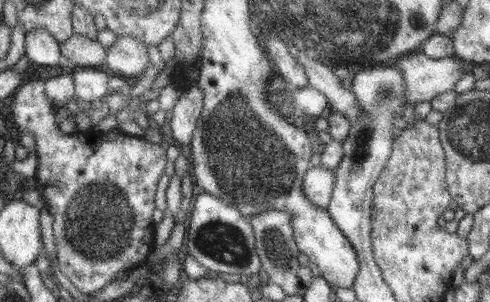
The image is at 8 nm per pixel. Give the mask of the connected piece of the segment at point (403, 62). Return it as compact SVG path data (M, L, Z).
M421 51L403 55L391 67L403 72L409 103L430 102L433 97L453 90L464 75L457 57L435 59Z

